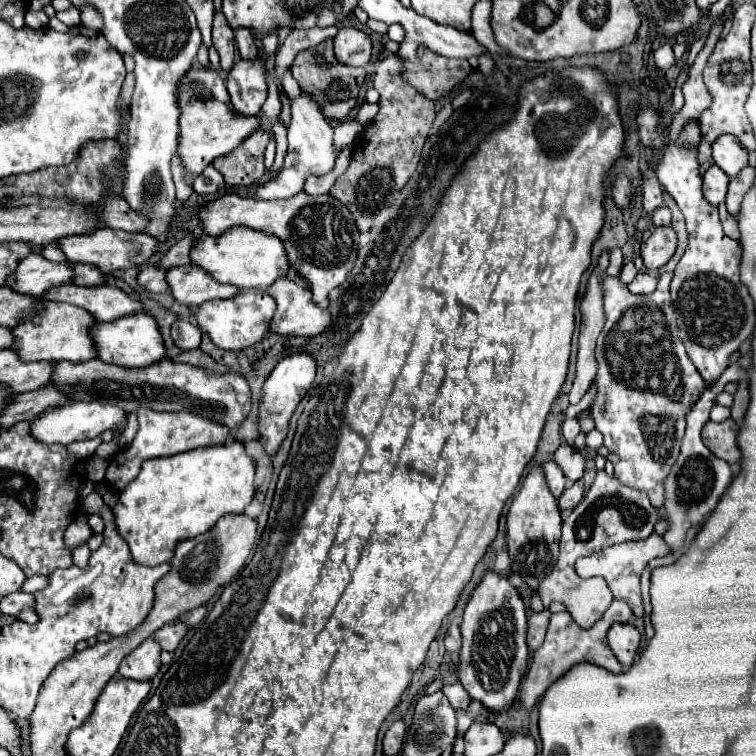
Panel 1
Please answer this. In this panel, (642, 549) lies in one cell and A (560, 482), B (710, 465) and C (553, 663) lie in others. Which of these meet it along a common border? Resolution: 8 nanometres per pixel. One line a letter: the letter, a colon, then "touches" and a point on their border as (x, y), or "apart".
A: apart
B: touches (664, 555)
C: touches (627, 603)

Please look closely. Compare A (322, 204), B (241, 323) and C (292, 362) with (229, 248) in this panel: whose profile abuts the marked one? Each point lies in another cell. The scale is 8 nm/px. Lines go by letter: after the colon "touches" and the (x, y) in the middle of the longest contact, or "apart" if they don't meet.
A: touches (256, 230)
B: touches (252, 287)
C: apart

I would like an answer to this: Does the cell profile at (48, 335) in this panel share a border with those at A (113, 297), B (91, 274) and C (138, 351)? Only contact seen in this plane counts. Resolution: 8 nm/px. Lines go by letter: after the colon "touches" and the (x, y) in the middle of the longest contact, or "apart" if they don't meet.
A: touches (71, 304)
B: apart
C: touches (92, 339)

